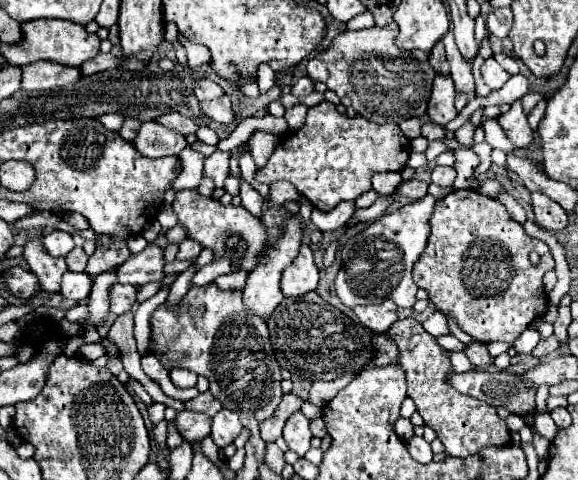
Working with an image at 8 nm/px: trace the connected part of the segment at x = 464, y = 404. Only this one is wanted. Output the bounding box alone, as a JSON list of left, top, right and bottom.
[387,319,511,457]

